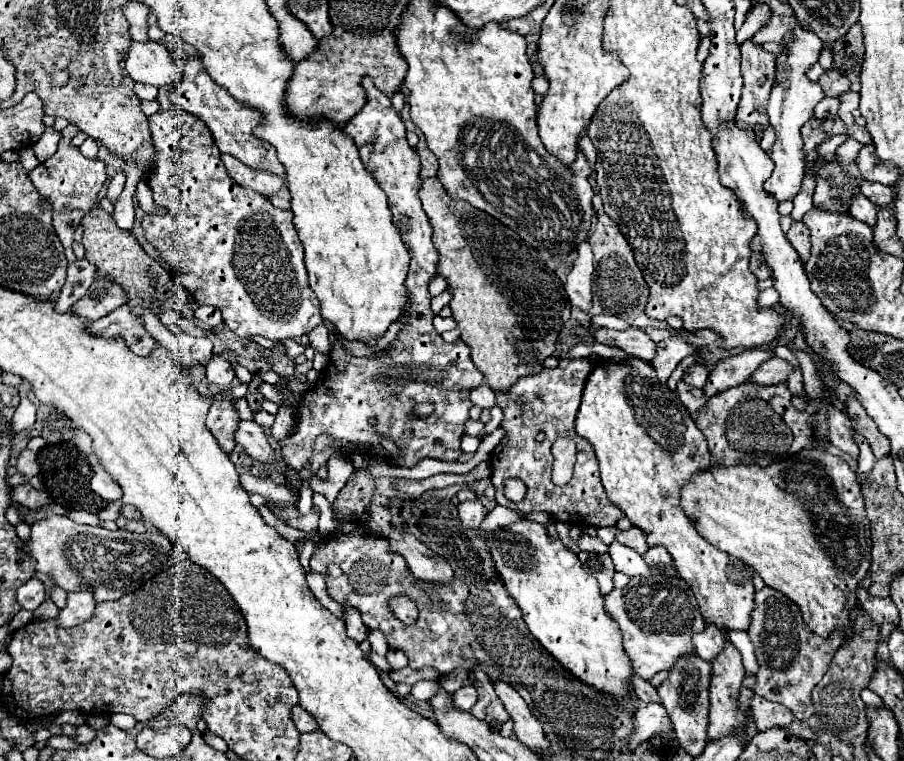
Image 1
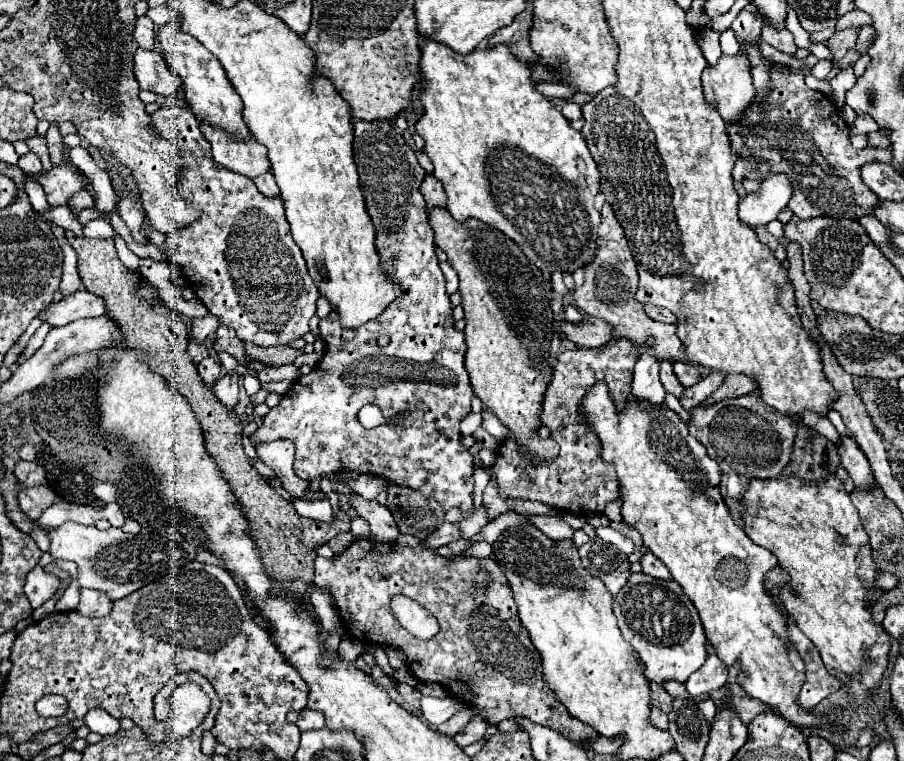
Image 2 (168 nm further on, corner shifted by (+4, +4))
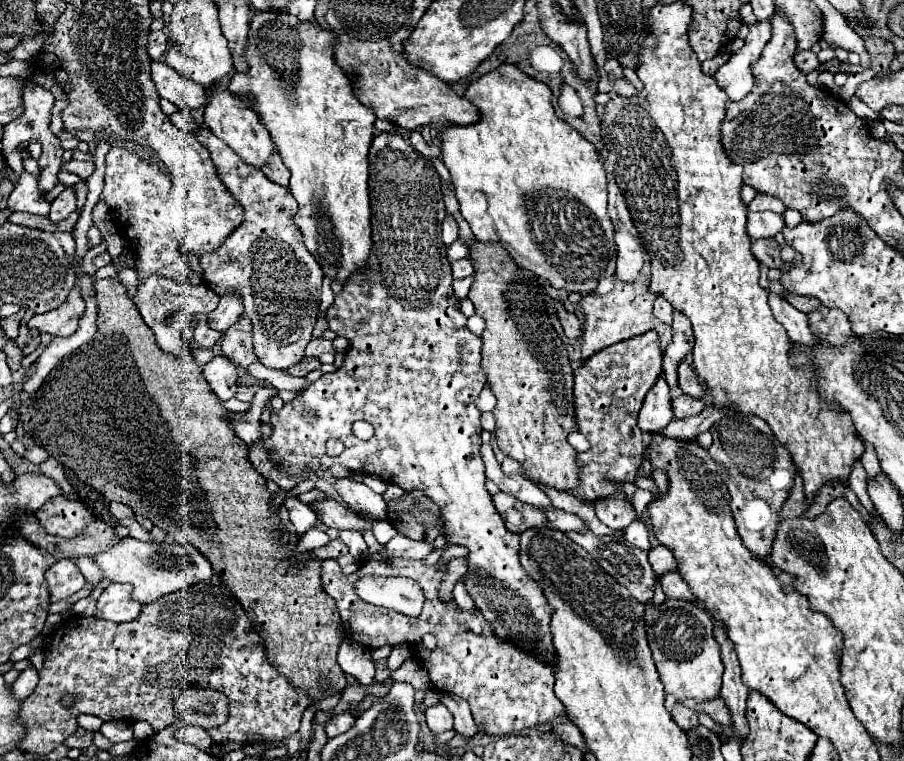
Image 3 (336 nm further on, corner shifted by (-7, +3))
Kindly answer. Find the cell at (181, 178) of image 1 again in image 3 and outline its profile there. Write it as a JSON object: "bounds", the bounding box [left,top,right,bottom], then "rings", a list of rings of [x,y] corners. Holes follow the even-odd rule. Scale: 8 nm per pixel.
{"bounds":[196,128,324,370],"rings":[[[200,128],[196,136],[210,152],[214,166],[218,168],[218,178],[226,184],[226,188],[242,202],[244,206],[244,222],[226,238],[224,246],[216,250],[214,254],[200,256],[200,264],[204,268],[204,282],[210,290],[216,294],[238,294],[244,304],[244,314],[252,320],[252,332],[254,332],[254,352],[266,368],[272,370],[288,370],[290,366],[298,364],[304,358],[304,348],[308,346],[312,338],[312,328],[318,318],[320,310],[320,288],[324,272],[320,264],[314,260],[314,256],[306,250],[304,238],[300,228],[294,222],[296,214],[296,202],[294,196],[288,192],[288,188],[282,188],[274,182],[270,182],[260,168],[246,164],[234,150],[230,150],[220,138],[216,138],[210,130]]]}

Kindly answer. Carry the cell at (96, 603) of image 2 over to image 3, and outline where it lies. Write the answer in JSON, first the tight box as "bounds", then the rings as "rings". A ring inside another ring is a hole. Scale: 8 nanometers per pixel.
{"bounds":[98,584,142,622],"rings":[[[110,584],[98,598],[98,618],[112,622],[132,622],[138,618],[142,604],[132,600],[130,584]]]}

